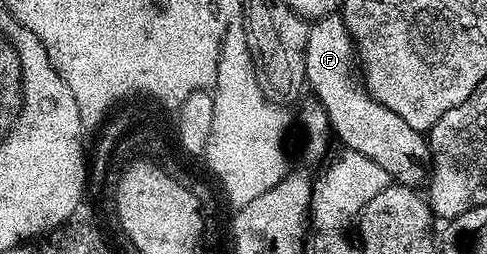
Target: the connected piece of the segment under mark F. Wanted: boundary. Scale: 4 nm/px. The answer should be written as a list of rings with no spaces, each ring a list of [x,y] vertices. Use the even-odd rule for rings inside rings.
[[[343,16],[319,18],[309,28],[306,43],[306,81],[310,89],[316,92],[313,93],[315,100],[325,108],[335,140],[337,137],[344,149],[353,149],[358,151],[358,155],[366,155],[366,159],[374,159],[374,163],[378,163],[378,167],[382,167],[382,171],[386,171],[389,178],[397,185],[420,187],[425,184],[432,163],[425,134],[421,130],[410,127],[410,123],[398,119],[394,111],[390,111],[388,107],[382,107],[382,103],[375,101],[367,89],[362,87],[358,80],[356,46],[352,43],[348,28],[344,26]]]

